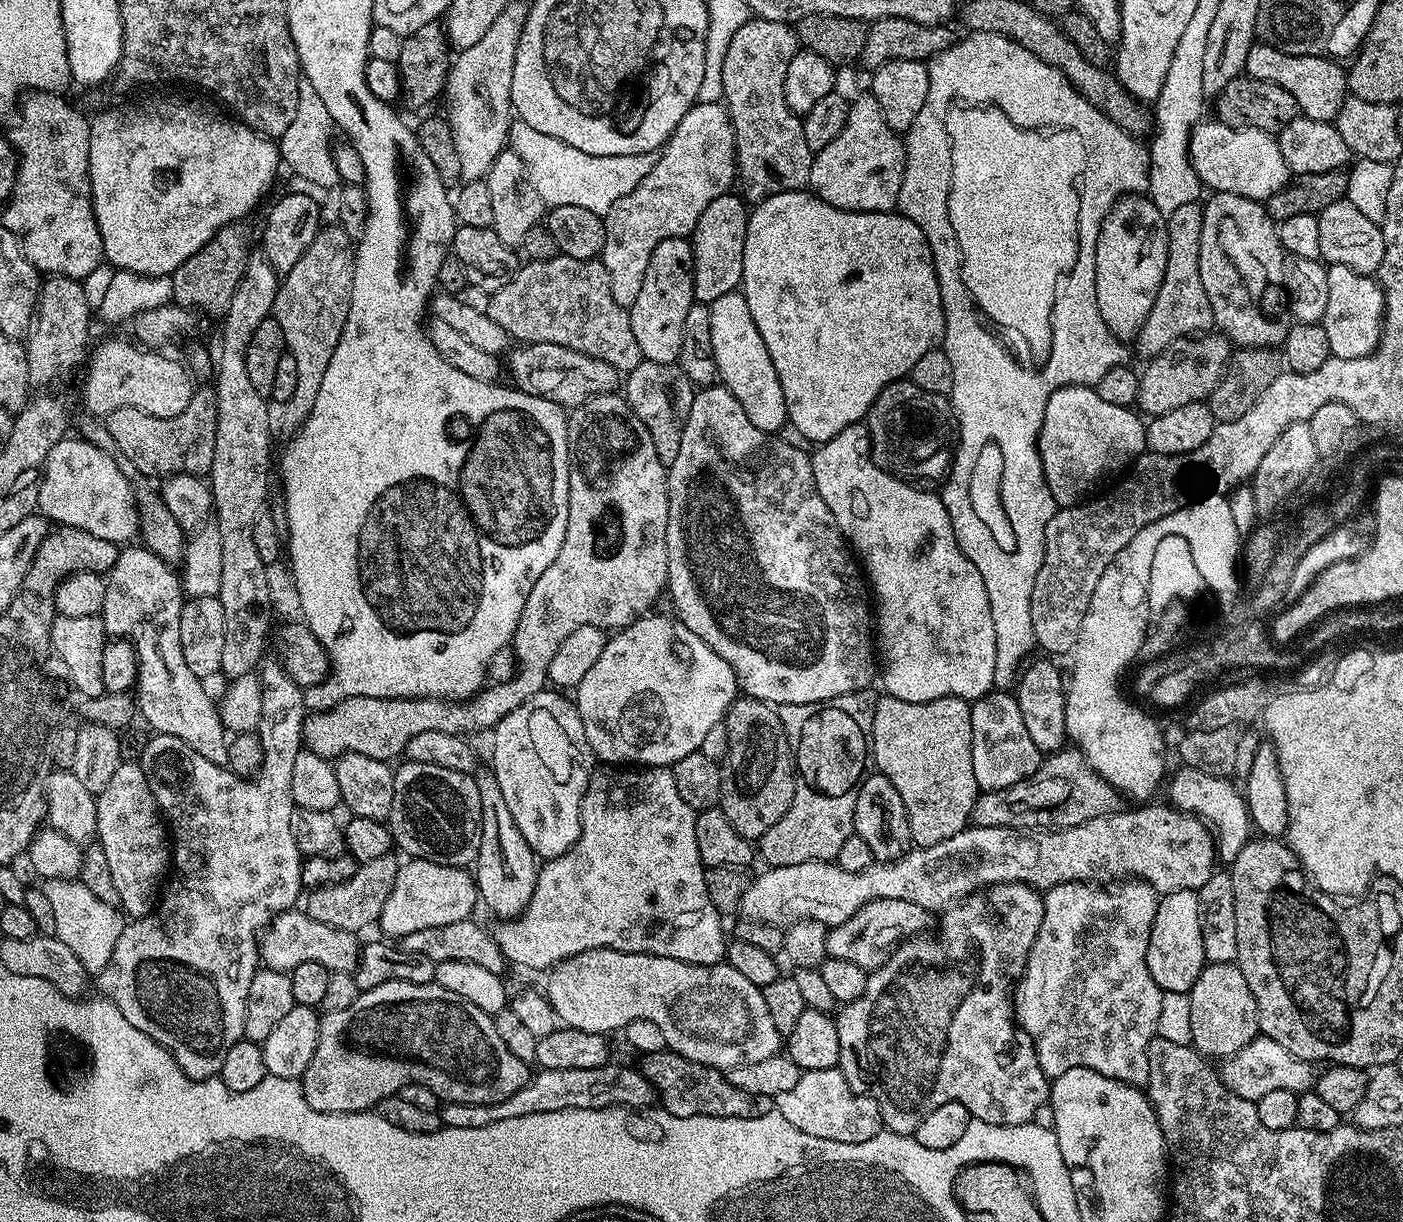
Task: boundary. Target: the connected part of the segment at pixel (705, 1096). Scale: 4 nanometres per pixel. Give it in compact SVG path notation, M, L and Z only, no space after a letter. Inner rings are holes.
M665 1050L644 1056L638 1067L654 1086L659 1103L665 1112L674 1114L678 1118L691 1116L713 1116L714 1118L762 1118L762 1114L770 1114L774 1110L773 1097L766 1094L746 1094L746 1090L738 1090L734 1082L730 1082L727 1075L719 1068L711 1068L702 1062L690 1062L690 1058L682 1058L682 1054Z

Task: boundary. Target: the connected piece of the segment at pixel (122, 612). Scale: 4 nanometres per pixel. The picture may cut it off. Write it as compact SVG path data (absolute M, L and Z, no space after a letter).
M124 546L120 548L118 558L114 562L114 566L106 573L104 585L106 586L106 598L104 605L100 611L100 616L104 622L104 631L109 637L123 638L129 640L136 651L136 661L139 662L138 674L136 675L135 695L138 697L138 716L144 719L153 729L153 733L161 736L173 736L182 742L186 742L186 746L190 746L190 750L198 750L198 754L202 754L202 758L206 758L206 762L214 762L215 764L227 765L228 762L228 742L229 733L226 731L224 724L220 721L220 709L215 699L208 697L208 692L204 689L205 681L199 676L195 676L190 670L190 666L186 666L186 658L182 655L182 634L178 634L178 622L182 618L182 606L185 602L184 589L182 587L181 577L178 575L177 569L173 565L167 564L162 558L158 558L158 554L154 554L150 549L143 546Z

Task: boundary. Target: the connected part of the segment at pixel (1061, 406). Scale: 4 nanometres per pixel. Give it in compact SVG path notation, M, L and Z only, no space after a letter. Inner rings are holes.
M1071 384L1054 390L1046 402L1040 436L1036 439L1044 481L1053 501L1060 506L1081 503L1097 491L1095 488L1107 476L1123 473L1145 455L1145 427L1145 421L1131 407L1102 402L1095 387Z

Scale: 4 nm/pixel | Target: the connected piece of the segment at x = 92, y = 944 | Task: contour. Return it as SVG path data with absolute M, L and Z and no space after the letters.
M79 879L74 880L46 880L43 881L47 900L54 910L56 930L54 935L74 954L78 954L78 962L90 974L98 974L104 967L112 963L114 948L118 946L118 938L122 934L126 920L121 909L114 904L102 902L102 898L86 890L86 886Z

